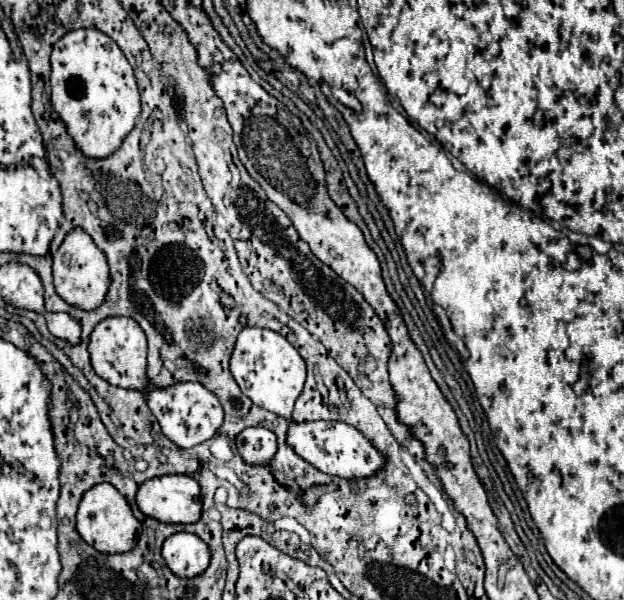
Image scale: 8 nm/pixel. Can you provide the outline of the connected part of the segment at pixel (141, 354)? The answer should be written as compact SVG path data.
M109 316L101 320L89 336L89 356L93 370L113 386L121 388L147 388L149 380L145 378L147 364L147 338L141 326L127 316Z

